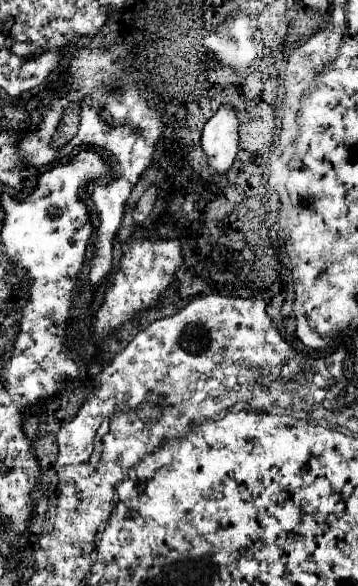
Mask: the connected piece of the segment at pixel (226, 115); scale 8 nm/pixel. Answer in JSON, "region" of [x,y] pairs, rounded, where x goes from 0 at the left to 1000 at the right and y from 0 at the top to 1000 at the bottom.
{"region":[[[617,181],[601,198],[573,212],[561,253],[578,263],[584,287],[606,300],[628,300],[662,263],[668,205],[640,181]]]}

